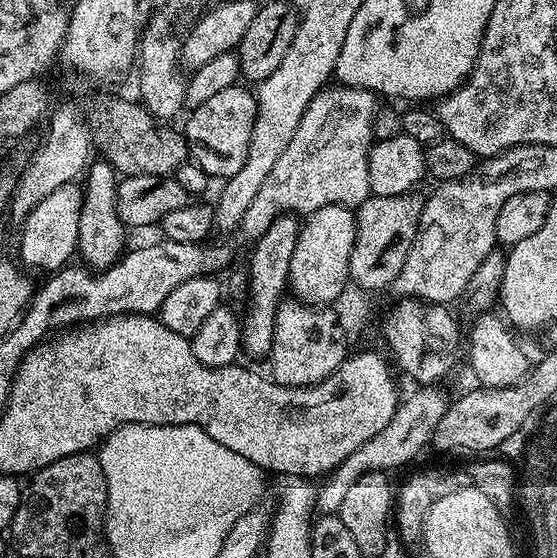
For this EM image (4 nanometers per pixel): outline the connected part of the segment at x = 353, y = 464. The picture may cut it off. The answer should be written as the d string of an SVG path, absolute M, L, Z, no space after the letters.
M436 384L416 388L416 391L405 402L403 399L397 405L390 424L378 436L374 436L366 444L362 444L362 448L350 452L350 456L346 456L346 460L342 460L342 464L333 468L331 474L323 479L324 487L315 495L316 510L321 515L336 514L342 500L346 500L346 491L353 484L358 484L358 480L362 480L362 476L366 476L371 470L393 472L392 470L414 461L419 456L420 449L424 445L426 447L429 445L432 433L438 428L438 420L442 420L442 416L448 410L449 395L444 395L439 389L441 387Z

